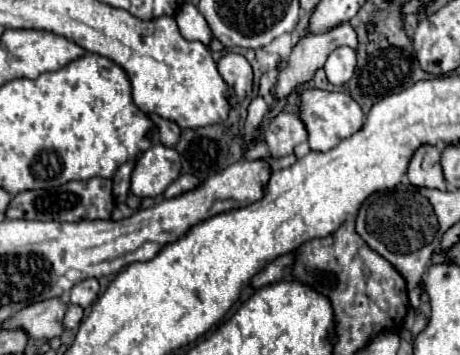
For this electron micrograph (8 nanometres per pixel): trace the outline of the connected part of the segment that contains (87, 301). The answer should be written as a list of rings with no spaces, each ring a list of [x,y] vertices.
[[[88,278],[86,282],[78,282],[78,286],[74,286],[74,290],[70,290],[70,302],[78,304],[82,308],[88,308],[96,296],[98,296],[98,280],[96,278]]]

